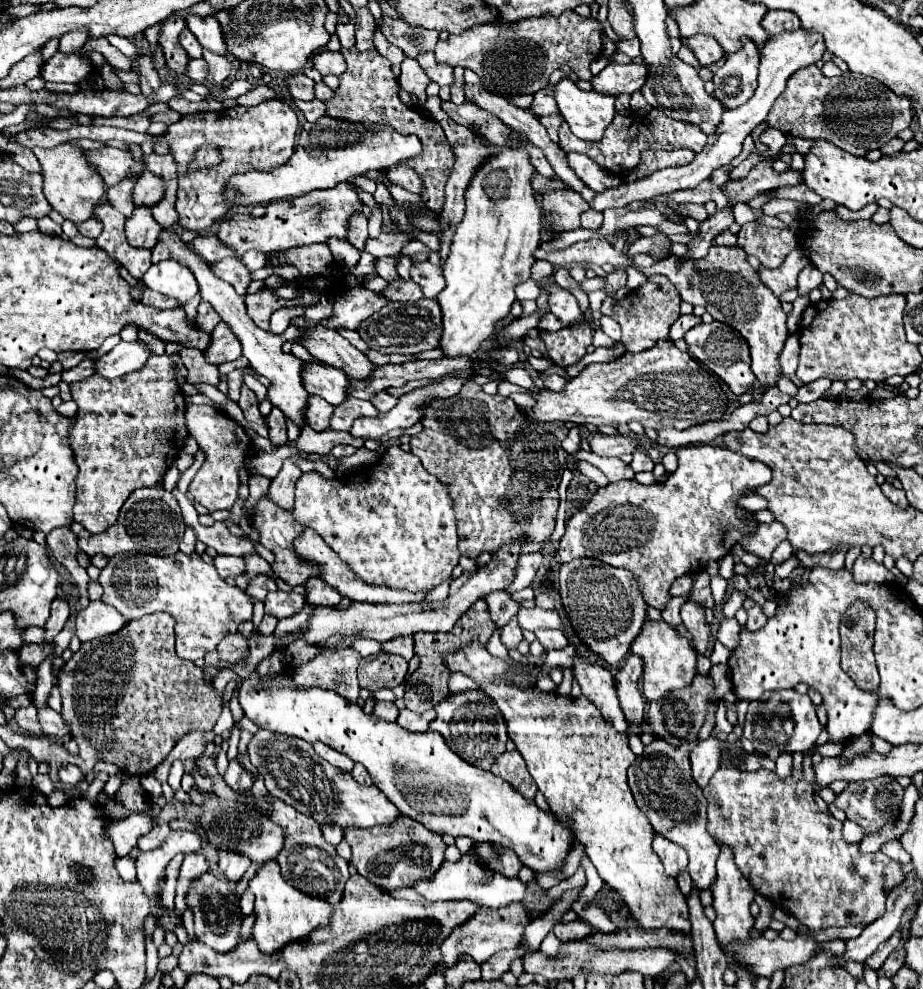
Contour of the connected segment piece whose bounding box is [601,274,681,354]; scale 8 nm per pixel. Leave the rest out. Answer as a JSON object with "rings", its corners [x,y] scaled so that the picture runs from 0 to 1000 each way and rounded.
{"rings":[[[703,279],[701,287],[697,287],[690,293],[684,293],[675,303],[666,303],[666,301],[658,301],[651,309],[651,317],[664,322],[671,330],[673,330],[673,348],[679,356],[694,356],[694,354],[703,354],[712,348],[714,342],[723,342],[725,340],[725,332],[727,328],[736,322],[736,295],[731,293],[731,289],[727,289],[727,285],[716,279]]]}

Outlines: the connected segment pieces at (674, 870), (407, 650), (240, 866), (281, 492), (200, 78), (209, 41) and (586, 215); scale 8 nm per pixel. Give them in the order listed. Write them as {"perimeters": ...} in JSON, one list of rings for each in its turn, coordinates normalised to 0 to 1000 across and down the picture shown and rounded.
{"perimeters":[[[[710,843],[707,857],[714,863],[725,888],[733,890],[733,886],[744,880],[744,863],[742,863],[742,859],[738,859],[738,855],[731,855],[725,849],[720,849],[714,843]]],[[[437,643],[437,645],[428,645],[428,647],[421,647],[421,649],[415,649],[415,659],[430,661],[430,663],[434,663],[434,665],[439,665],[443,669],[447,665],[447,661],[450,661],[447,645],[445,643]]],[[[237,859],[237,878],[250,892],[261,890],[270,874],[272,870],[265,863],[255,863],[252,859]]],[[[309,465],[300,483],[296,483],[291,493],[291,504],[309,516],[317,514],[320,506],[320,487],[326,483],[326,475],[317,465]]],[[[220,59],[216,61],[205,61],[203,65],[203,71],[200,71],[200,77],[207,79],[209,83],[222,83],[224,79],[224,63],[220,63]]],[[[205,14],[200,20],[203,20],[203,28],[213,36],[213,40],[218,42],[220,49],[244,57],[244,38],[242,38],[239,26],[233,16],[218,18],[218,16]]],[[[640,210],[629,216],[629,231],[649,233],[651,231],[651,224],[653,224],[653,216],[649,216],[649,214],[640,212]]]]}

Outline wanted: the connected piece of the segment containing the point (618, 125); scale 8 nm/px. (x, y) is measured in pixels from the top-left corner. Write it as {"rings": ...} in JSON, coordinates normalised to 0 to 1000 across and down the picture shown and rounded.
{"rings":[[[705,111],[701,117],[666,117],[662,127],[655,131],[649,144],[640,144],[623,140],[616,127],[610,123],[606,127],[606,148],[612,154],[629,154],[638,158],[642,164],[662,172],[662,176],[677,176],[692,166],[692,158],[697,152],[731,152],[731,150],[749,150],[751,154],[762,152],[766,146],[766,138],[757,127],[749,127],[746,123],[736,123],[723,119],[716,111]]]}

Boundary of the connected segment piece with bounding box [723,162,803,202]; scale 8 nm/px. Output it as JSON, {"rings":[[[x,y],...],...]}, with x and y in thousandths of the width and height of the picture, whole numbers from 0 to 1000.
{"rings":[[[820,166],[807,180],[803,182],[790,182],[783,188],[785,198],[794,198],[801,204],[807,204],[811,200],[818,200],[818,196],[829,192],[840,192],[846,188],[861,188],[870,184],[870,174],[861,174],[855,170],[853,174],[840,174],[835,166]]]}

